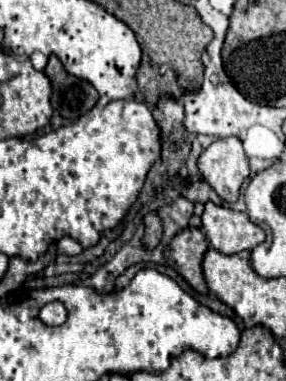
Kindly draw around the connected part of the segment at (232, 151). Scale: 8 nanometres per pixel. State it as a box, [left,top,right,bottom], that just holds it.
[197,136,249,202]

